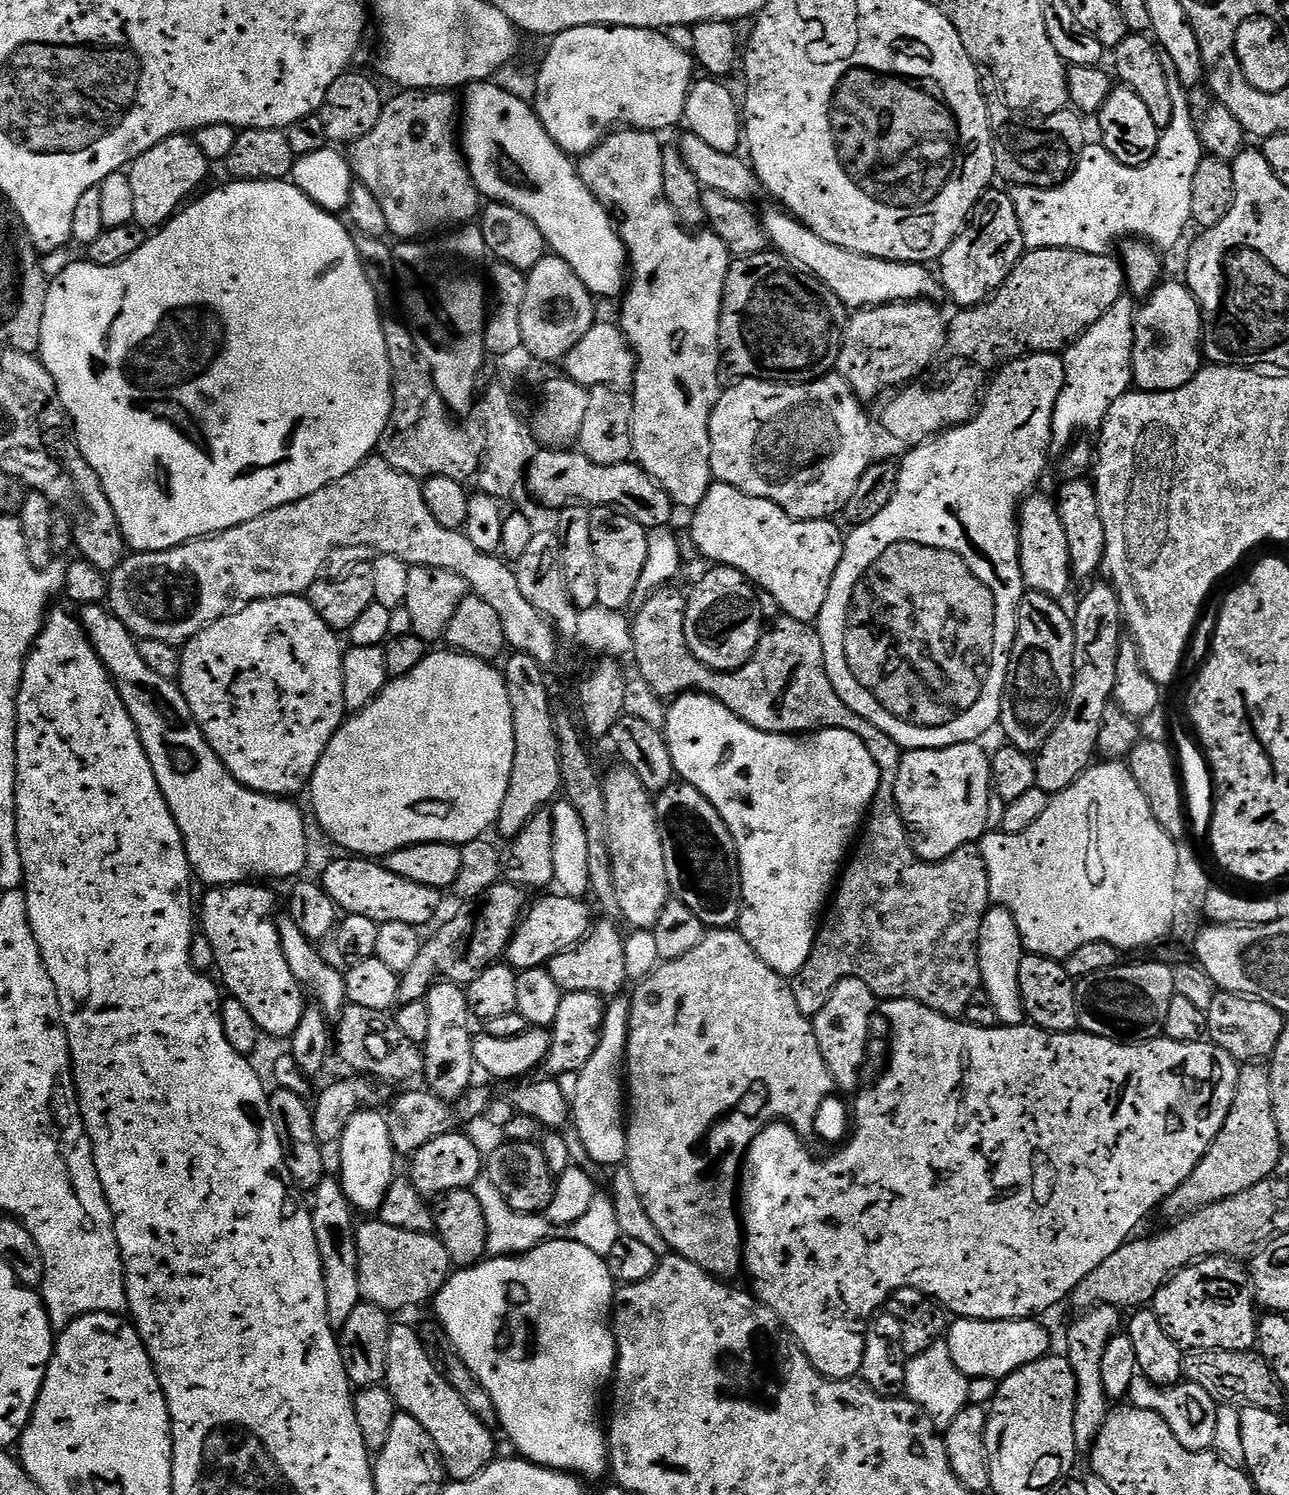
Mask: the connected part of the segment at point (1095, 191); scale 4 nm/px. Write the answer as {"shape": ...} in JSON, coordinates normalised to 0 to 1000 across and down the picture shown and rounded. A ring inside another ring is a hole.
{"shape":[[[898,31],[898,39],[901,39],[901,47],[905,48],[905,55],[907,56],[908,66],[910,66],[910,78],[908,80],[906,85],[901,88],[899,92],[899,96],[897,98],[897,102],[893,106],[892,108],[888,109],[885,112],[875,112],[872,109],[867,108],[866,106],[858,99],[852,95],[843,96],[841,98],[839,103],[837,104],[837,108],[835,109],[834,114],[829,118],[825,122],[819,124],[817,126],[805,126],[805,125],[793,125],[791,124],[786,124],[783,128],[784,134],[787,135],[787,140],[790,144],[791,151],[793,151],[794,161],[795,165],[799,167],[802,167],[816,167],[816,166],[827,166],[827,167],[836,167],[844,169],[855,169],[859,171],[860,166],[863,163],[863,165],[874,158],[878,159],[888,160],[892,163],[895,164],[898,167],[905,169],[905,167],[911,165],[918,158],[922,150],[924,151],[925,141],[924,141],[924,122],[926,122],[927,114],[929,114],[929,110],[934,105],[934,101],[932,98],[931,91],[929,89],[926,72],[925,75],[925,71],[922,64],[923,64],[922,60],[919,58],[915,52],[914,52],[914,46],[912,45],[911,39],[908,38],[905,33],[901,33]]]}

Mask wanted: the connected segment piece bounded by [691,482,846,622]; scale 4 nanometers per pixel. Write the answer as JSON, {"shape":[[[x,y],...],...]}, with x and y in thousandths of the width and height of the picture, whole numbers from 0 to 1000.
{"shape":[[[552,323],[548,333],[536,343],[537,361],[553,378],[569,380],[580,385],[587,394],[592,394],[604,403],[606,410],[617,415],[633,416],[641,403],[641,397],[655,370],[656,357],[645,347],[618,348],[610,341],[594,333],[579,330],[566,324]]]}

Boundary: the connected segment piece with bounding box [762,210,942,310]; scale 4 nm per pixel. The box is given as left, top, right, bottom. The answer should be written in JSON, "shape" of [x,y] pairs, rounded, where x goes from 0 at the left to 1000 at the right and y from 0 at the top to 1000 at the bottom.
{"shape":[[[602,141],[605,142],[592,142],[591,144],[591,149],[596,157],[597,164],[606,171],[614,174],[618,179],[627,182],[629,185],[633,185],[641,191],[644,191],[644,194],[647,194],[647,197],[650,197],[650,199],[656,206],[666,207],[680,203],[697,203],[709,201],[723,202],[727,200],[726,197],[730,197],[731,191],[725,184],[724,180],[722,182],[722,179],[715,177],[697,177],[693,174],[678,173],[672,170],[666,170],[663,167],[656,167],[653,165],[647,165],[647,162],[641,162],[641,159],[635,159],[635,157],[631,157],[631,154],[628,154],[622,148],[618,146],[611,141]]]}

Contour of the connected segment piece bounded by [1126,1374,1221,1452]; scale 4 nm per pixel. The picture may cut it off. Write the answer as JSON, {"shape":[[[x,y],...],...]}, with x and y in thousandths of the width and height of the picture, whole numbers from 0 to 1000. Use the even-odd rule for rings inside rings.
{"shape":[[[884,919],[877,924],[877,930],[874,934],[874,938],[880,942],[886,943],[895,943],[908,954],[908,957],[911,959],[911,962],[920,967],[920,970],[927,971],[938,971],[942,967],[942,959],[945,951],[945,943],[947,940],[944,934],[939,931],[933,930],[933,927],[916,924],[915,926],[908,926],[901,927],[892,924],[888,920]]]}

